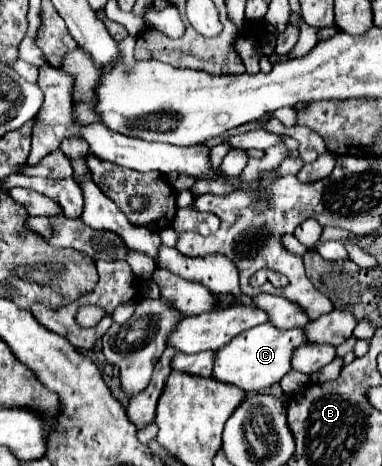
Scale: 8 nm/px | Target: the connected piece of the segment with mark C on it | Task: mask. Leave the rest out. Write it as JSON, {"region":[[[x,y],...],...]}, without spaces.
{"region":[[[269,322],[259,324],[239,334],[239,338],[233,338],[231,342],[227,342],[223,350],[217,350],[213,378],[223,384],[233,384],[245,392],[261,392],[263,388],[279,382],[291,370],[291,354],[299,344],[305,344],[305,342],[307,340],[301,328],[279,330]]]}

